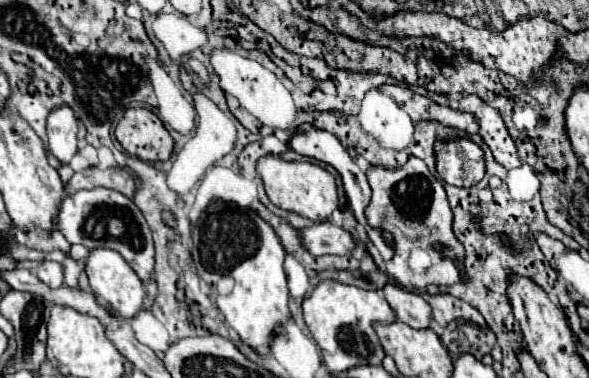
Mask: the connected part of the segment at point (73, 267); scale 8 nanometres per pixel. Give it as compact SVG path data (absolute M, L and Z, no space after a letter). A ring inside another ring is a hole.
M50 251L50 253L44 253L46 259L52 259L52 261L58 261L60 265L64 265L64 283L68 287L78 287L78 275L80 271L84 269L84 263L82 261L74 261L72 257L66 257L62 251Z

